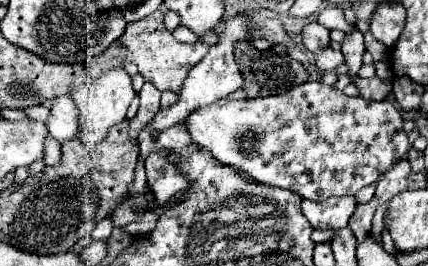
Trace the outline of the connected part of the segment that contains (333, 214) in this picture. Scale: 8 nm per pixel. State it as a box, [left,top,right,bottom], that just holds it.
[302,197,356,229]

